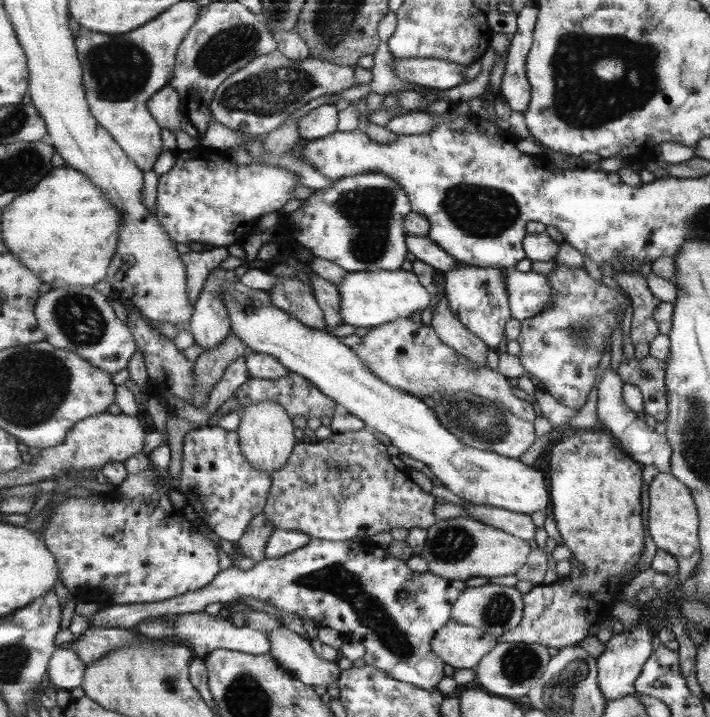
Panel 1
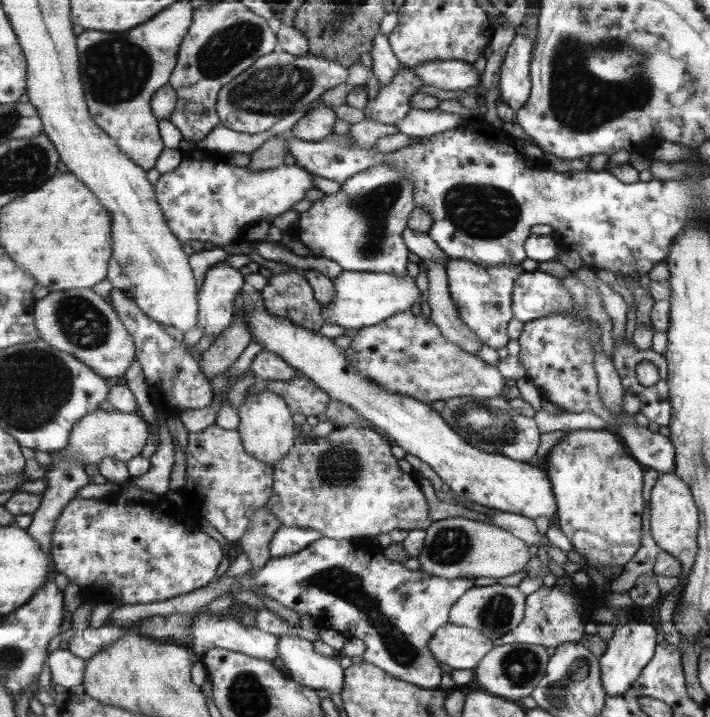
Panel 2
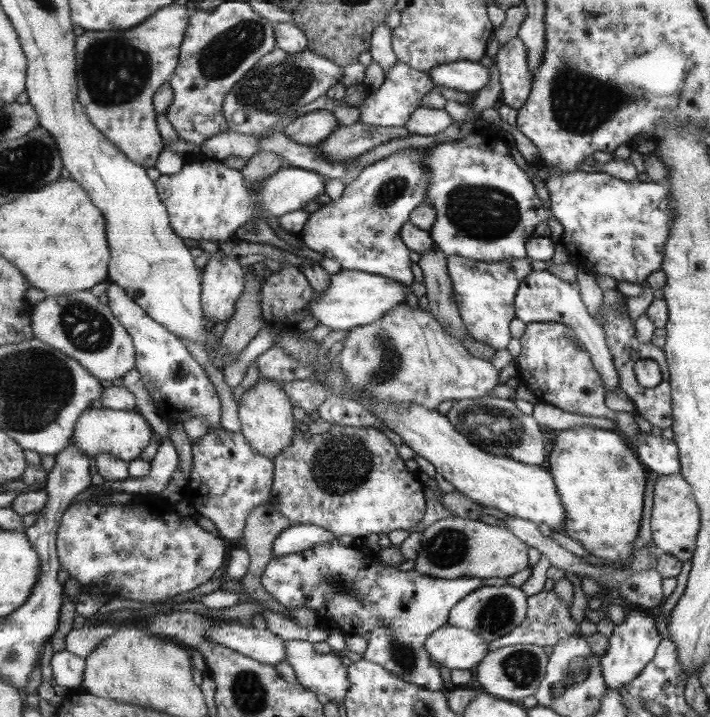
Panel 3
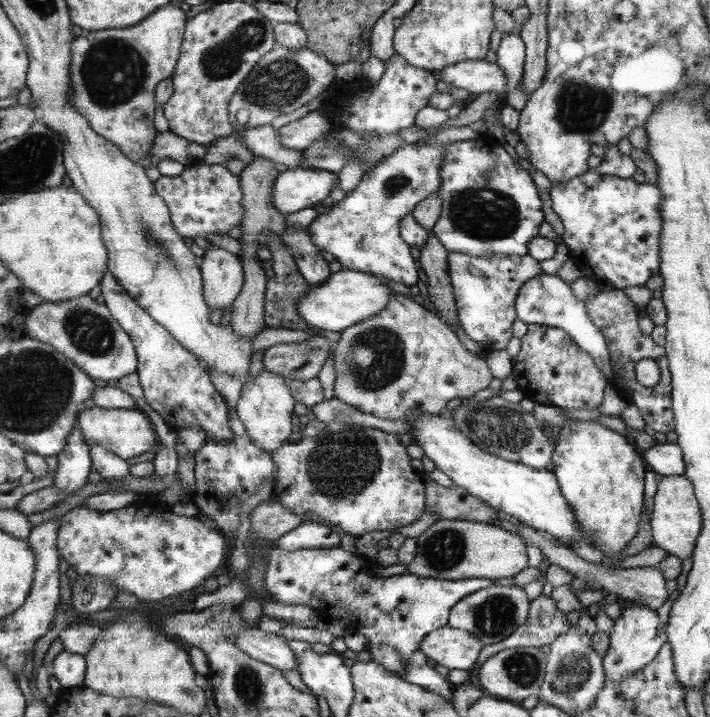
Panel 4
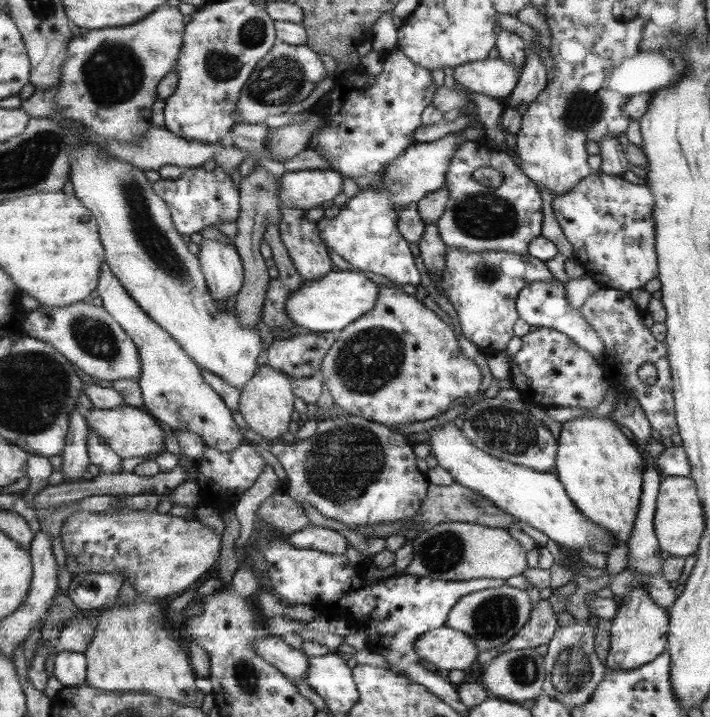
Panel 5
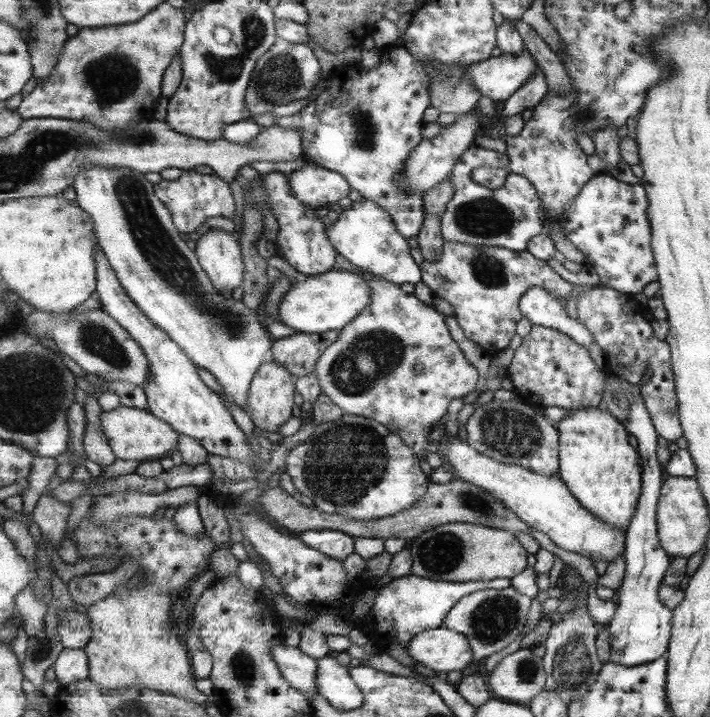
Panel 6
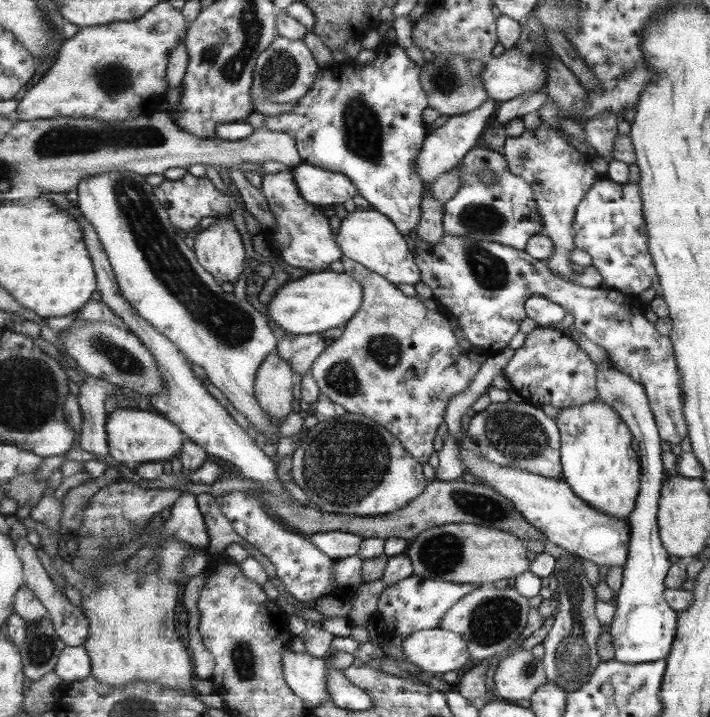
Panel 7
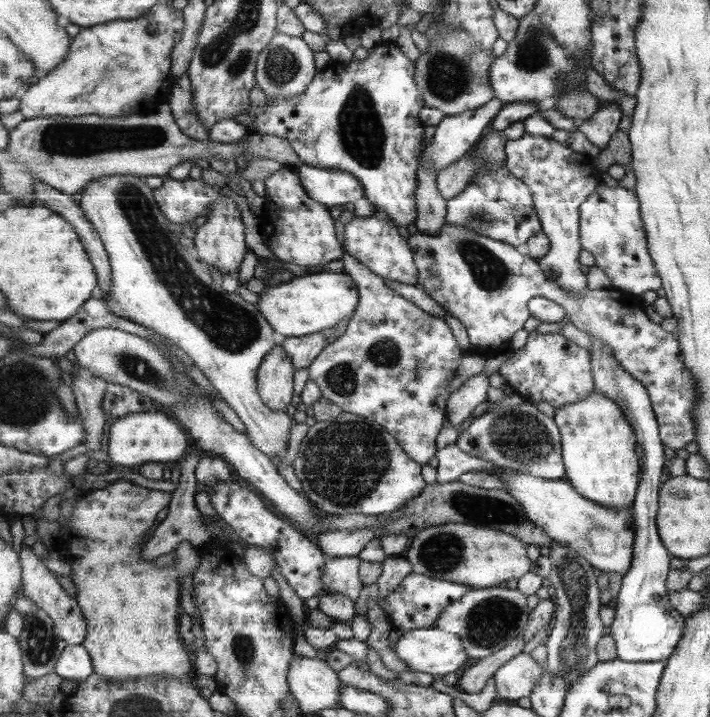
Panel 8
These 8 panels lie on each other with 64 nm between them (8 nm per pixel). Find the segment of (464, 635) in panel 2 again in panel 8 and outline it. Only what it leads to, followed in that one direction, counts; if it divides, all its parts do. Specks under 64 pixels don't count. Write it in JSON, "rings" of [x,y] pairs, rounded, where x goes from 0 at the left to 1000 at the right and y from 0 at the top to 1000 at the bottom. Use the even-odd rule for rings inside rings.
{"rings":[[[589,876],[577,881],[569,881],[563,893],[556,900],[561,918],[569,921],[577,934],[586,937],[603,937],[603,940],[634,940],[642,937],[645,932],[654,929],[659,918],[652,893],[642,884],[628,881],[625,877]]]}

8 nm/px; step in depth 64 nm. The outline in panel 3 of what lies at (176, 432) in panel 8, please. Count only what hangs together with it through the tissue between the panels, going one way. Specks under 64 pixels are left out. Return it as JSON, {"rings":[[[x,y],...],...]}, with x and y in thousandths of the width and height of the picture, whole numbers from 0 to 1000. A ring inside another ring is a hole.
{"rings":[[[125,569],[107,587],[104,600],[106,621],[113,630],[117,630],[130,642],[137,633],[151,630],[169,642],[182,644],[194,640],[197,632],[211,619],[215,601],[207,584],[193,573]]]}

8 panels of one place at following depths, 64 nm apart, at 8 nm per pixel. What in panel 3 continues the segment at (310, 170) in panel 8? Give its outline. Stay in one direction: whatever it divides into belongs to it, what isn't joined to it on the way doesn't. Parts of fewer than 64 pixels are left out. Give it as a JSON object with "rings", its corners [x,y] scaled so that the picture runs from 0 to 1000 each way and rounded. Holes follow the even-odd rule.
{"rings":[[[283,219],[283,223],[277,226],[259,229],[254,240],[248,243],[227,244],[218,257],[223,259],[224,273],[235,289],[242,319],[246,319],[251,329],[275,336],[293,335],[306,339],[330,332],[335,318],[362,301],[365,293],[368,293],[370,301],[393,304],[403,296],[425,291],[434,282],[445,279],[446,272],[456,269],[456,252],[456,245],[451,245],[446,240],[400,230],[385,244],[376,245],[376,250],[372,250],[368,258],[351,264],[349,251],[345,251],[344,241],[339,237],[323,234],[313,225]]]}

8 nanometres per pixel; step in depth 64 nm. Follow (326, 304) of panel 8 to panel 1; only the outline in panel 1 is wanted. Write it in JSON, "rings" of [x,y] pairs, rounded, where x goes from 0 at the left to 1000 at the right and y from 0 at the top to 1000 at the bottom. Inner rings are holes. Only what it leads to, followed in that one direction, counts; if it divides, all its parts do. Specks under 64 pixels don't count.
{"rings":[[[535,377],[531,379],[489,381],[479,397],[479,437],[486,449],[507,457],[538,455],[563,444],[579,444],[580,438],[606,430],[608,411],[579,378]]]}

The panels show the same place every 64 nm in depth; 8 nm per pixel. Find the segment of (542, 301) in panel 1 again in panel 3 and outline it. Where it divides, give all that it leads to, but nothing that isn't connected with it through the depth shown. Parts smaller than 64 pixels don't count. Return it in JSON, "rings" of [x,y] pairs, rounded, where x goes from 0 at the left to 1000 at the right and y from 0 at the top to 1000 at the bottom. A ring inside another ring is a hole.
{"rings":[[[770,377],[749,378],[749,382],[735,391],[725,413],[725,444],[744,450],[772,448],[789,448],[800,453],[808,463],[808,469],[817,474],[817,480],[832,492],[832,503],[842,516],[854,547],[868,544],[872,540],[870,519],[865,512],[861,488],[855,481],[852,460],[841,450],[820,421],[815,396],[813,392],[800,395],[775,382]]]}

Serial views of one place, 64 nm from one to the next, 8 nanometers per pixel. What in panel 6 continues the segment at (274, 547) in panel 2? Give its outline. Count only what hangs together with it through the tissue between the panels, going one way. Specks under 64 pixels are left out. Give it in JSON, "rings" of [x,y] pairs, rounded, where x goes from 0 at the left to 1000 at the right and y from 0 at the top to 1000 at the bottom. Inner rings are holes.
{"rings":[[[430,739],[417,746],[437,764],[449,766],[480,782],[499,770],[499,752],[477,739]]]}

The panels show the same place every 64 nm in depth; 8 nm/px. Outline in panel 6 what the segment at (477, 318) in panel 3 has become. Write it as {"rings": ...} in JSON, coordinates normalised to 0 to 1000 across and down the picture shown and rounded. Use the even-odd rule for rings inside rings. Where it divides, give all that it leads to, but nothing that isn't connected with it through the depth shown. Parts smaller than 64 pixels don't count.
{"rings":[[[625,338],[623,346],[623,358],[620,364],[600,364],[592,370],[596,375],[596,392],[600,399],[608,403],[610,411],[628,418],[638,430],[639,442],[645,448],[648,457],[654,462],[656,471],[670,477],[675,485],[690,498],[699,498],[704,488],[710,488],[718,474],[724,471],[724,460],[730,455],[730,448],[737,444],[737,435],[732,432],[732,418],[744,402],[766,402],[775,410],[789,416],[797,425],[797,421],[806,417],[811,423],[814,432],[813,445],[832,460],[839,480],[854,492],[852,517],[865,526],[873,526],[887,536],[900,538],[904,547],[907,563],[911,565],[911,573],[917,580],[923,598],[932,611],[941,616],[952,616],[962,608],[961,589],[956,586],[955,544],[951,541],[951,519],[945,505],[945,481],[938,474],[930,474],[923,466],[918,466],[918,455],[907,446],[904,435],[907,430],[899,424],[896,427],[896,444],[893,444],[893,416],[887,410],[875,409],[870,413],[868,404],[842,399],[828,407],[817,407],[808,396],[793,391],[783,379],[772,371],[769,364],[758,363],[746,351],[721,351],[715,346],[704,344],[670,344],[662,340],[642,338]],[[915,520],[915,531],[910,537],[903,536],[908,522]]]}

